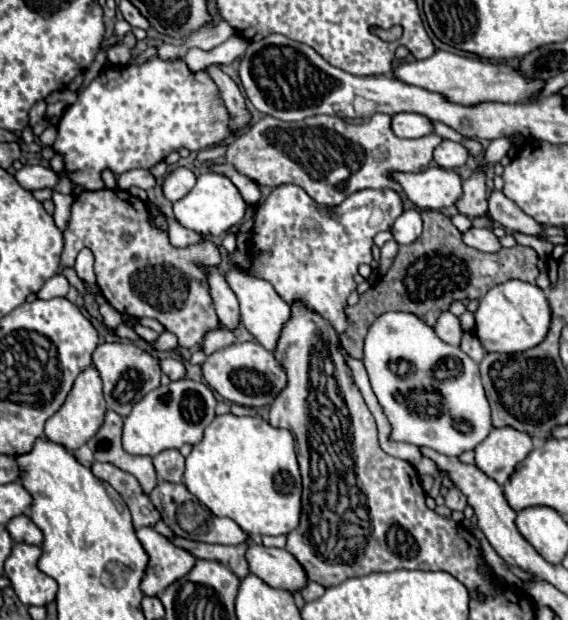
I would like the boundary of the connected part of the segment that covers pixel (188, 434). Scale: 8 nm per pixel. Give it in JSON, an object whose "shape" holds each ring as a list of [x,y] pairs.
{"shape":[[[189,378],[171,382],[151,390],[139,400],[123,422],[123,448],[135,456],[157,456],[169,448],[181,448],[183,444],[197,444],[203,438],[203,428],[215,418],[215,396],[203,382]]]}

